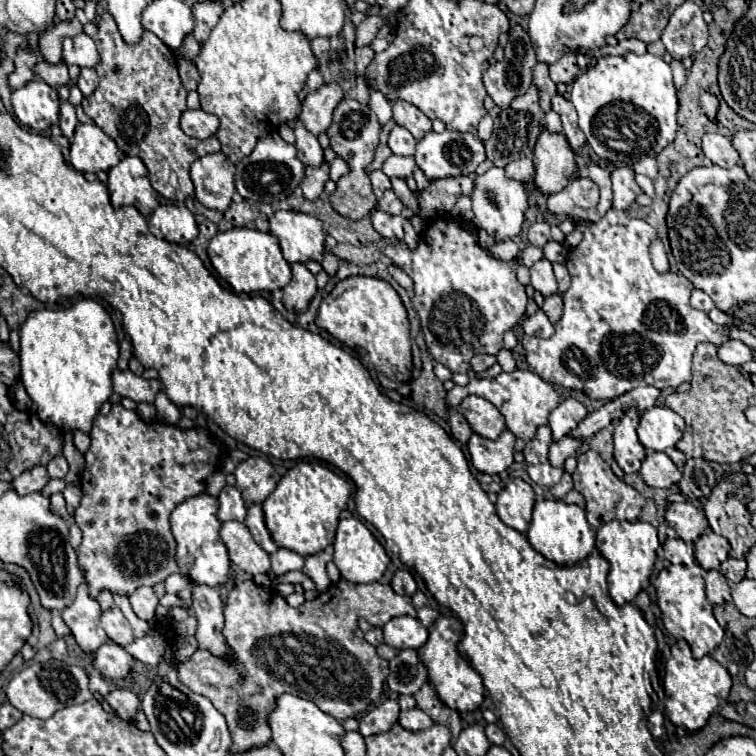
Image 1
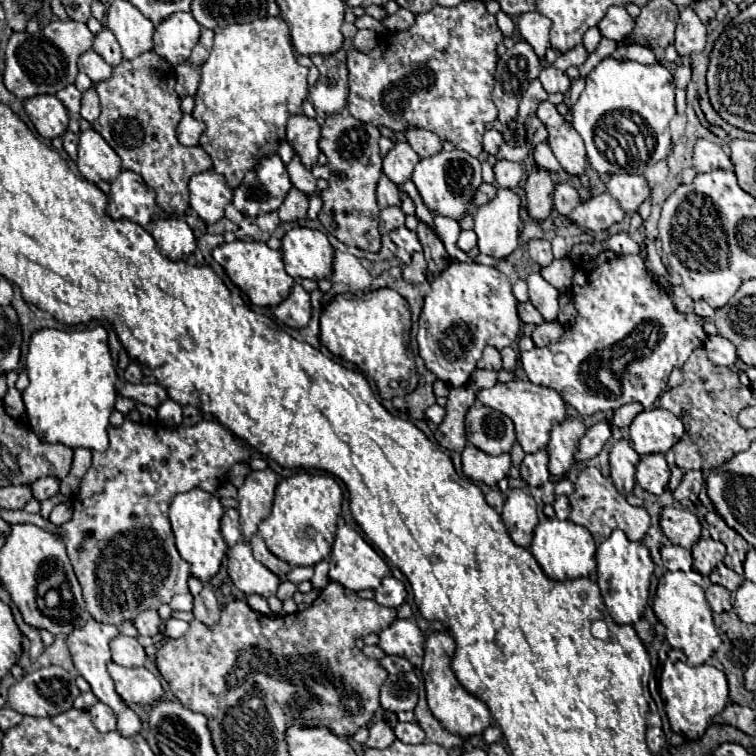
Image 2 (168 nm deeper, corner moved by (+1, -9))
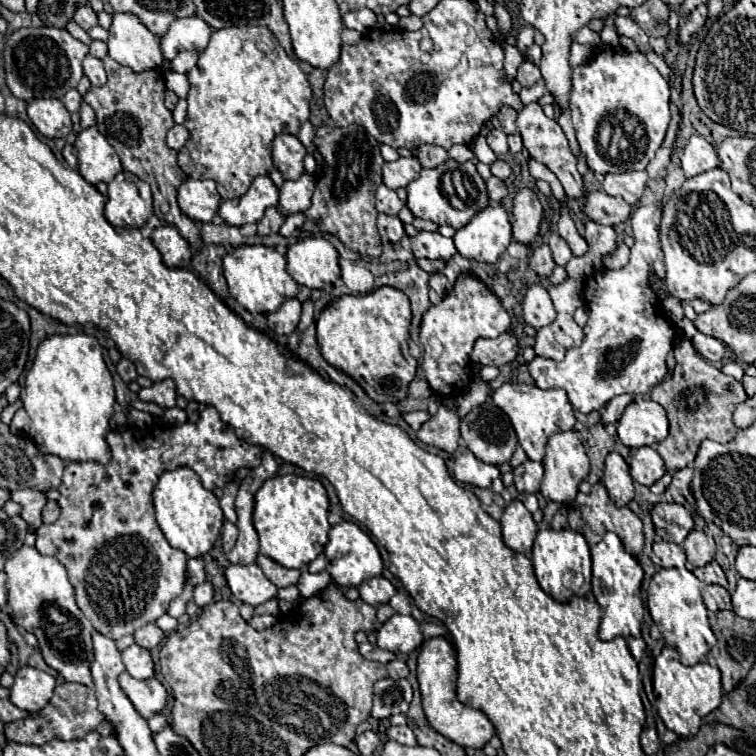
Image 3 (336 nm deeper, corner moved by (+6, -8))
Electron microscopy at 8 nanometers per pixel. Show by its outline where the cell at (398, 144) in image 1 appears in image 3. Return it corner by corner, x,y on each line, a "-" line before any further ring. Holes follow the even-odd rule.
400,156
398,160
394,162
386,162
384,168
382,168
382,178
384,178
384,184
392,190
398,190
398,188
404,188
408,186
408,182
412,182
414,178
418,178
422,166
418,162
416,156

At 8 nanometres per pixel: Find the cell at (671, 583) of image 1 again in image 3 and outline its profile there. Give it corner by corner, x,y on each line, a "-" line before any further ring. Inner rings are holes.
676,568
660,570
654,574
650,588
648,588
648,610
652,614
652,620
660,628
666,646
676,648
680,652
680,662
686,666
698,664
704,660
710,648
716,646
716,636
708,624
708,610
702,602
702,596
696,588
690,588
686,580
680,576

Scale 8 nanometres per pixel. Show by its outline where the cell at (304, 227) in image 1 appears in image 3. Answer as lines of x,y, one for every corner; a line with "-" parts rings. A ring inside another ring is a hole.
308,236
288,246
288,274
302,286
326,288
340,278
338,252
326,238

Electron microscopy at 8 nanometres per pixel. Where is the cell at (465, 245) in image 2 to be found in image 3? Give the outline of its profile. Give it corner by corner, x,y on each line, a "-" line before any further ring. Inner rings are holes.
416,232
410,236
410,248
416,258
430,258
430,260
450,260
456,254
456,246
452,238
444,238
440,232

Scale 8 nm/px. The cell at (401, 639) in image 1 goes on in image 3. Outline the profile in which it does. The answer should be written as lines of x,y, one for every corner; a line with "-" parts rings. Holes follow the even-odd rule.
394,614
378,630
378,646
394,654
410,654
424,642
420,624
412,616

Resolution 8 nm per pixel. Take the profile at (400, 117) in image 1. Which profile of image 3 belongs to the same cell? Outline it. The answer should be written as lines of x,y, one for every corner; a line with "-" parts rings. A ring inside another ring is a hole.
422,144
418,146
418,152
416,152
416,158
420,160
420,164
424,168
434,168
442,162
448,160
448,152
442,148
442,146
434,146
434,144

